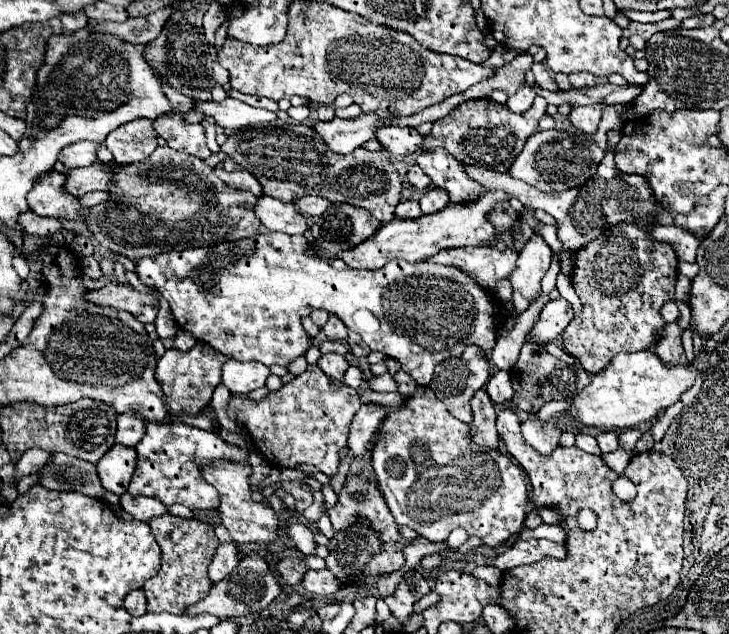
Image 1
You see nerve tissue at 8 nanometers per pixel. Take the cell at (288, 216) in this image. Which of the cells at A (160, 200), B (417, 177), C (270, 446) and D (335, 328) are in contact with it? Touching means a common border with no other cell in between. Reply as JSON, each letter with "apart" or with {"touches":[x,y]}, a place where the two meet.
{"A":{"touches":[255,212]},"B":"apart","C":"apart","D":"apart"}

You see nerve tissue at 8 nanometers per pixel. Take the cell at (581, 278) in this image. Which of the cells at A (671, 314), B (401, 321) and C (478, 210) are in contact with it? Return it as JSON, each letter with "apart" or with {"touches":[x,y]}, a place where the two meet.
{"A":{"touches":[661,308]},"B":"apart","C":"apart"}

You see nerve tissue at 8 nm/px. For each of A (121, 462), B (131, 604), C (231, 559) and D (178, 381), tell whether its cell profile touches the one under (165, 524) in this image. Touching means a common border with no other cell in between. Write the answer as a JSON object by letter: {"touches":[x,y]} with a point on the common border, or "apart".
{"A":"apart","B":{"touches":[145,599]},"C":{"touches":[209,564]},"D":"apart"}

